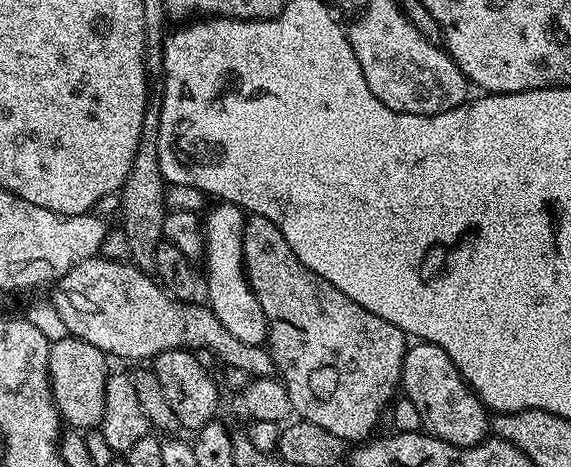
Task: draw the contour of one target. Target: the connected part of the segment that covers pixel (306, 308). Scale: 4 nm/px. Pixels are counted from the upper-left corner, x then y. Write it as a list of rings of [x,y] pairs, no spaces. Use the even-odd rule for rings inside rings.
[[[252,215],[245,220],[242,255],[244,256],[244,273],[248,276],[248,285],[251,287],[252,293],[258,299],[258,303],[262,303],[262,311],[268,320],[268,340],[266,342],[266,348],[268,352],[272,354],[279,380],[283,381],[286,391],[290,395],[293,414],[295,414],[299,420],[317,424],[318,427],[324,428],[332,435],[343,438],[343,440],[348,443],[350,443],[350,441],[352,441],[351,443],[356,443],[361,439],[371,438],[374,433],[372,428],[379,423],[380,416],[382,416],[383,413],[385,416],[386,410],[393,400],[392,392],[394,392],[395,389],[397,392],[398,386],[400,385],[400,372],[402,371],[404,351],[406,348],[405,333],[398,327],[394,327],[394,323],[386,323],[386,319],[374,315],[374,311],[366,311],[366,307],[354,303],[354,299],[350,299],[350,295],[342,295],[342,291],[338,291],[338,287],[334,287],[334,283],[326,283],[326,279],[322,279],[322,275],[310,271],[310,267],[306,267],[298,259],[298,255],[294,255],[294,251],[290,251],[290,243],[286,243],[286,239],[282,239],[282,231],[278,231],[278,227],[274,227],[274,223],[270,223],[270,219]]]

